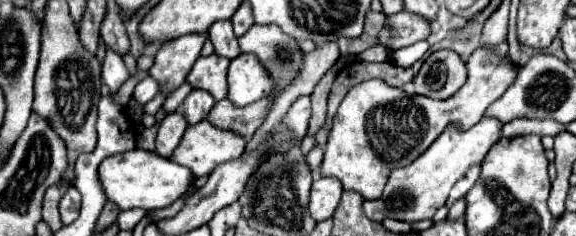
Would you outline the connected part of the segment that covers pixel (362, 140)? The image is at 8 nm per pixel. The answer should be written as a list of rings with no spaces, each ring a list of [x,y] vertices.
[[[479,46],[467,60],[469,78],[463,88],[439,102],[427,96],[409,96],[401,88],[391,88],[383,80],[367,80],[347,92],[333,118],[327,140],[321,176],[341,180],[345,190],[359,192],[365,200],[377,200],[395,168],[403,168],[419,158],[449,122],[471,128],[483,118],[483,112],[515,82],[519,66],[509,56],[501,58],[495,48]]]

